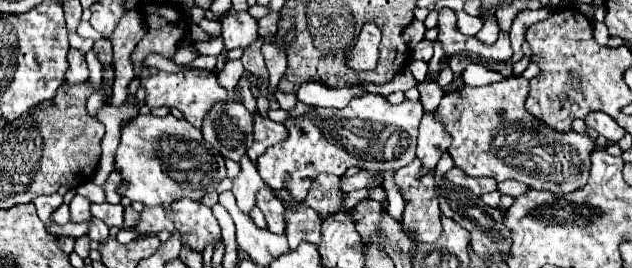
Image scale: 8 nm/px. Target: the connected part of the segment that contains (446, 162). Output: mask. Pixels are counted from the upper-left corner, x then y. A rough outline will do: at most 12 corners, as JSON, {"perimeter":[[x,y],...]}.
{"perimeter":[[449,153],[437,163],[437,187],[443,189],[441,175],[453,167]]}

